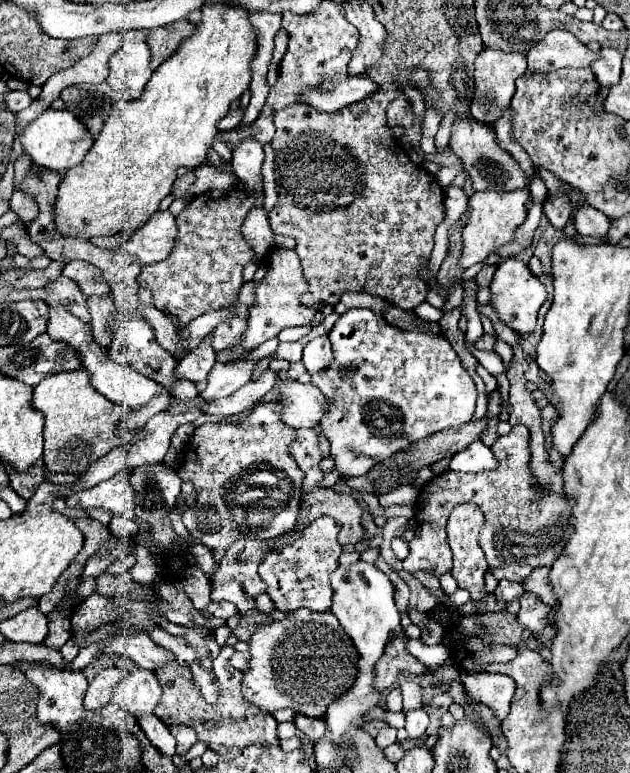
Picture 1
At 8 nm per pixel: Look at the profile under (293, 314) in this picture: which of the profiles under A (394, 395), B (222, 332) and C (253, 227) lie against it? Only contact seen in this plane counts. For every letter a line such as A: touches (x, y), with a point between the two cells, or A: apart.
A: apart
B: touches (243, 333)
C: touches (267, 253)

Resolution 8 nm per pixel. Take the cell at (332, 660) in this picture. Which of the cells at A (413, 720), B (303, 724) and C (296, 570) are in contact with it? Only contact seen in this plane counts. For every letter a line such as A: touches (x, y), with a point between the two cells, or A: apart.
A: apart
B: touches (308, 716)
C: touches (309, 610)

